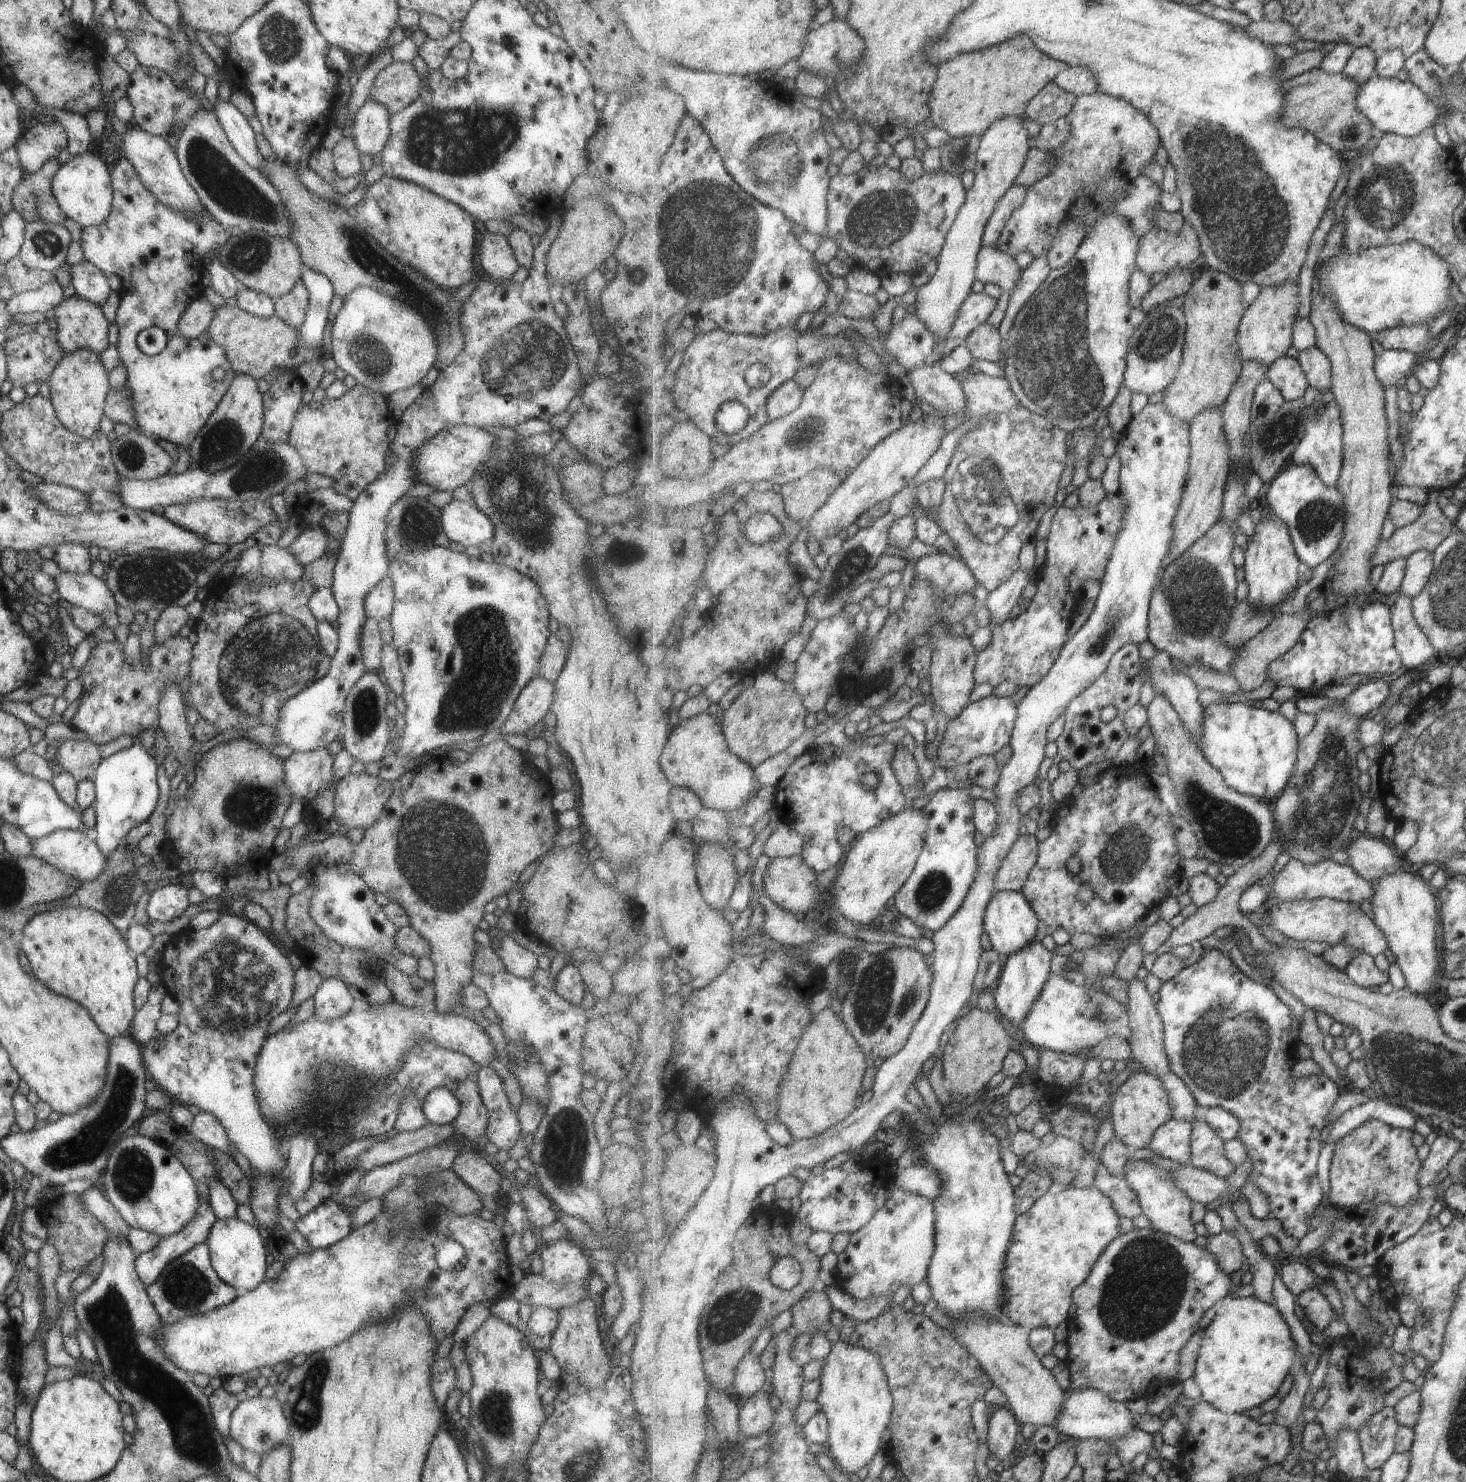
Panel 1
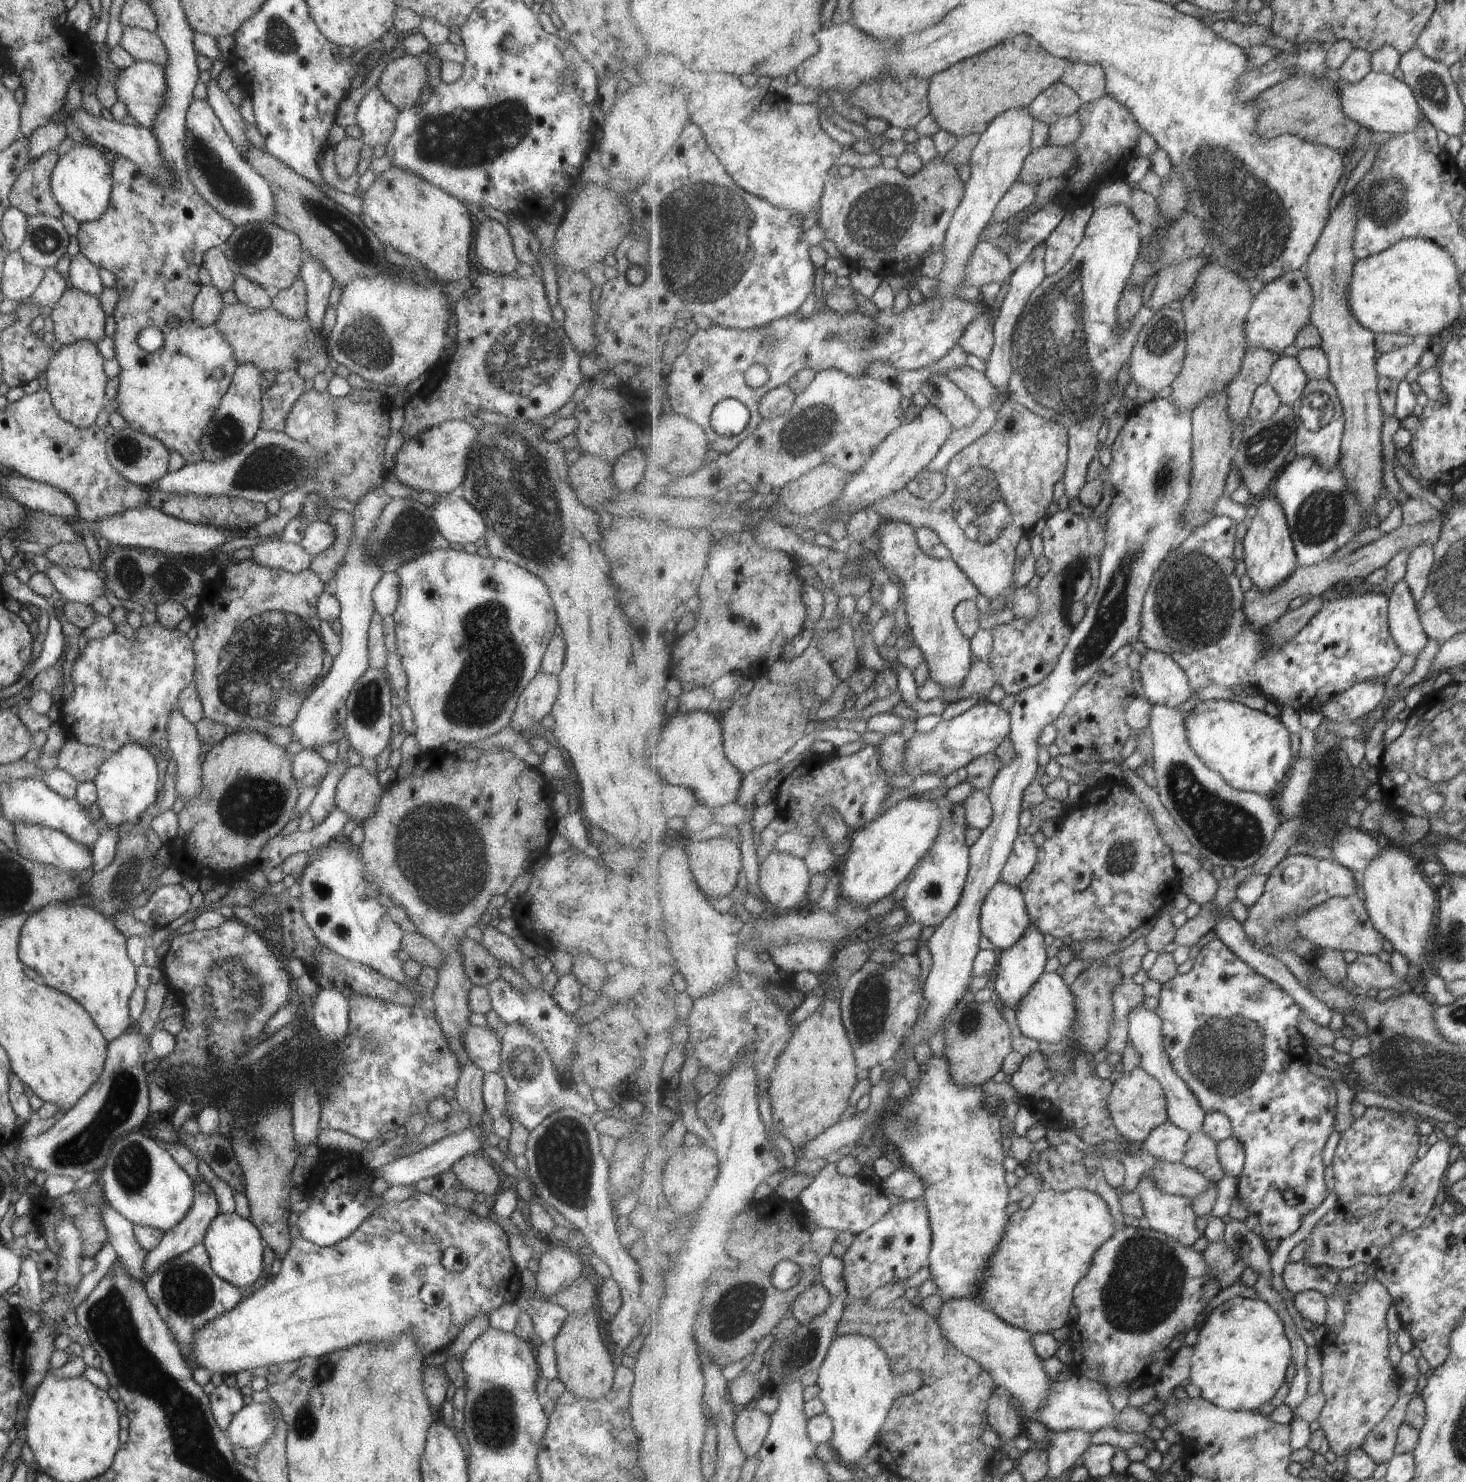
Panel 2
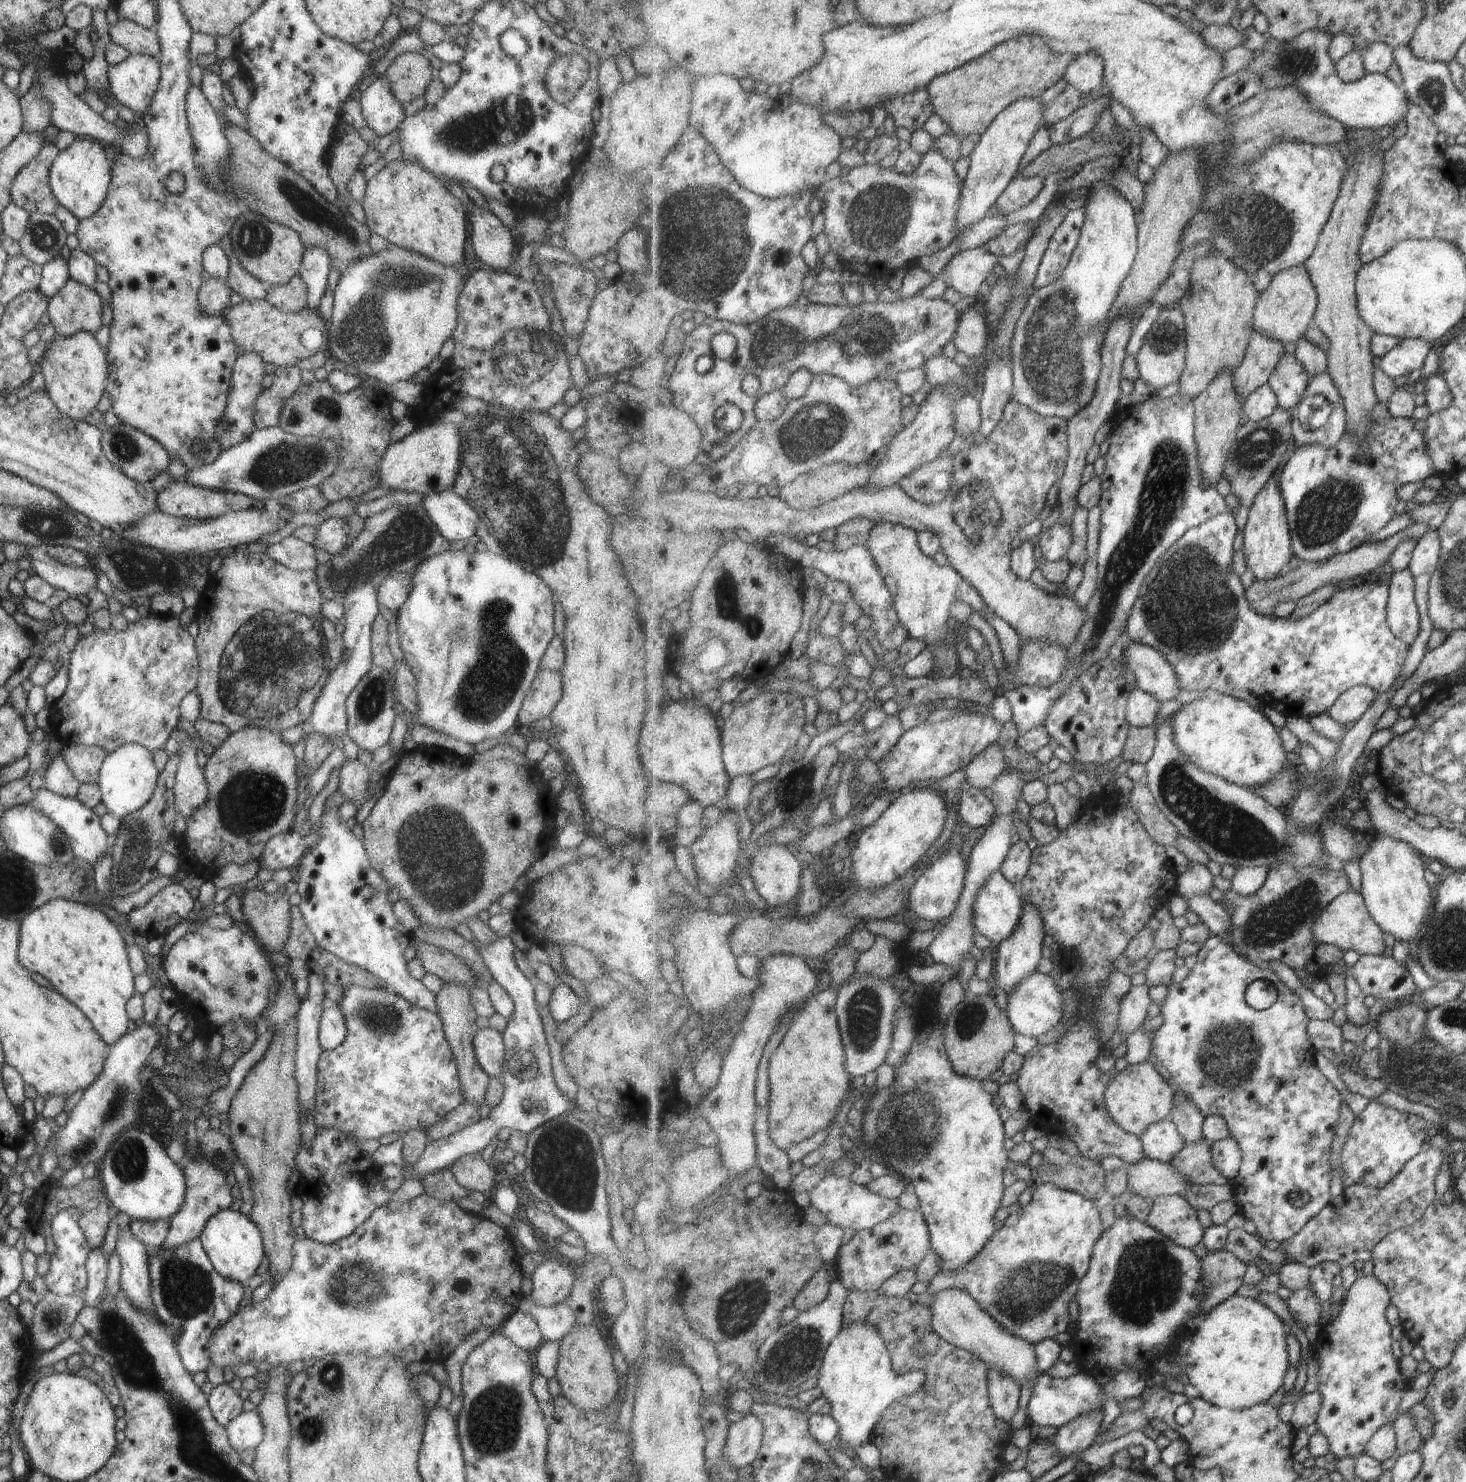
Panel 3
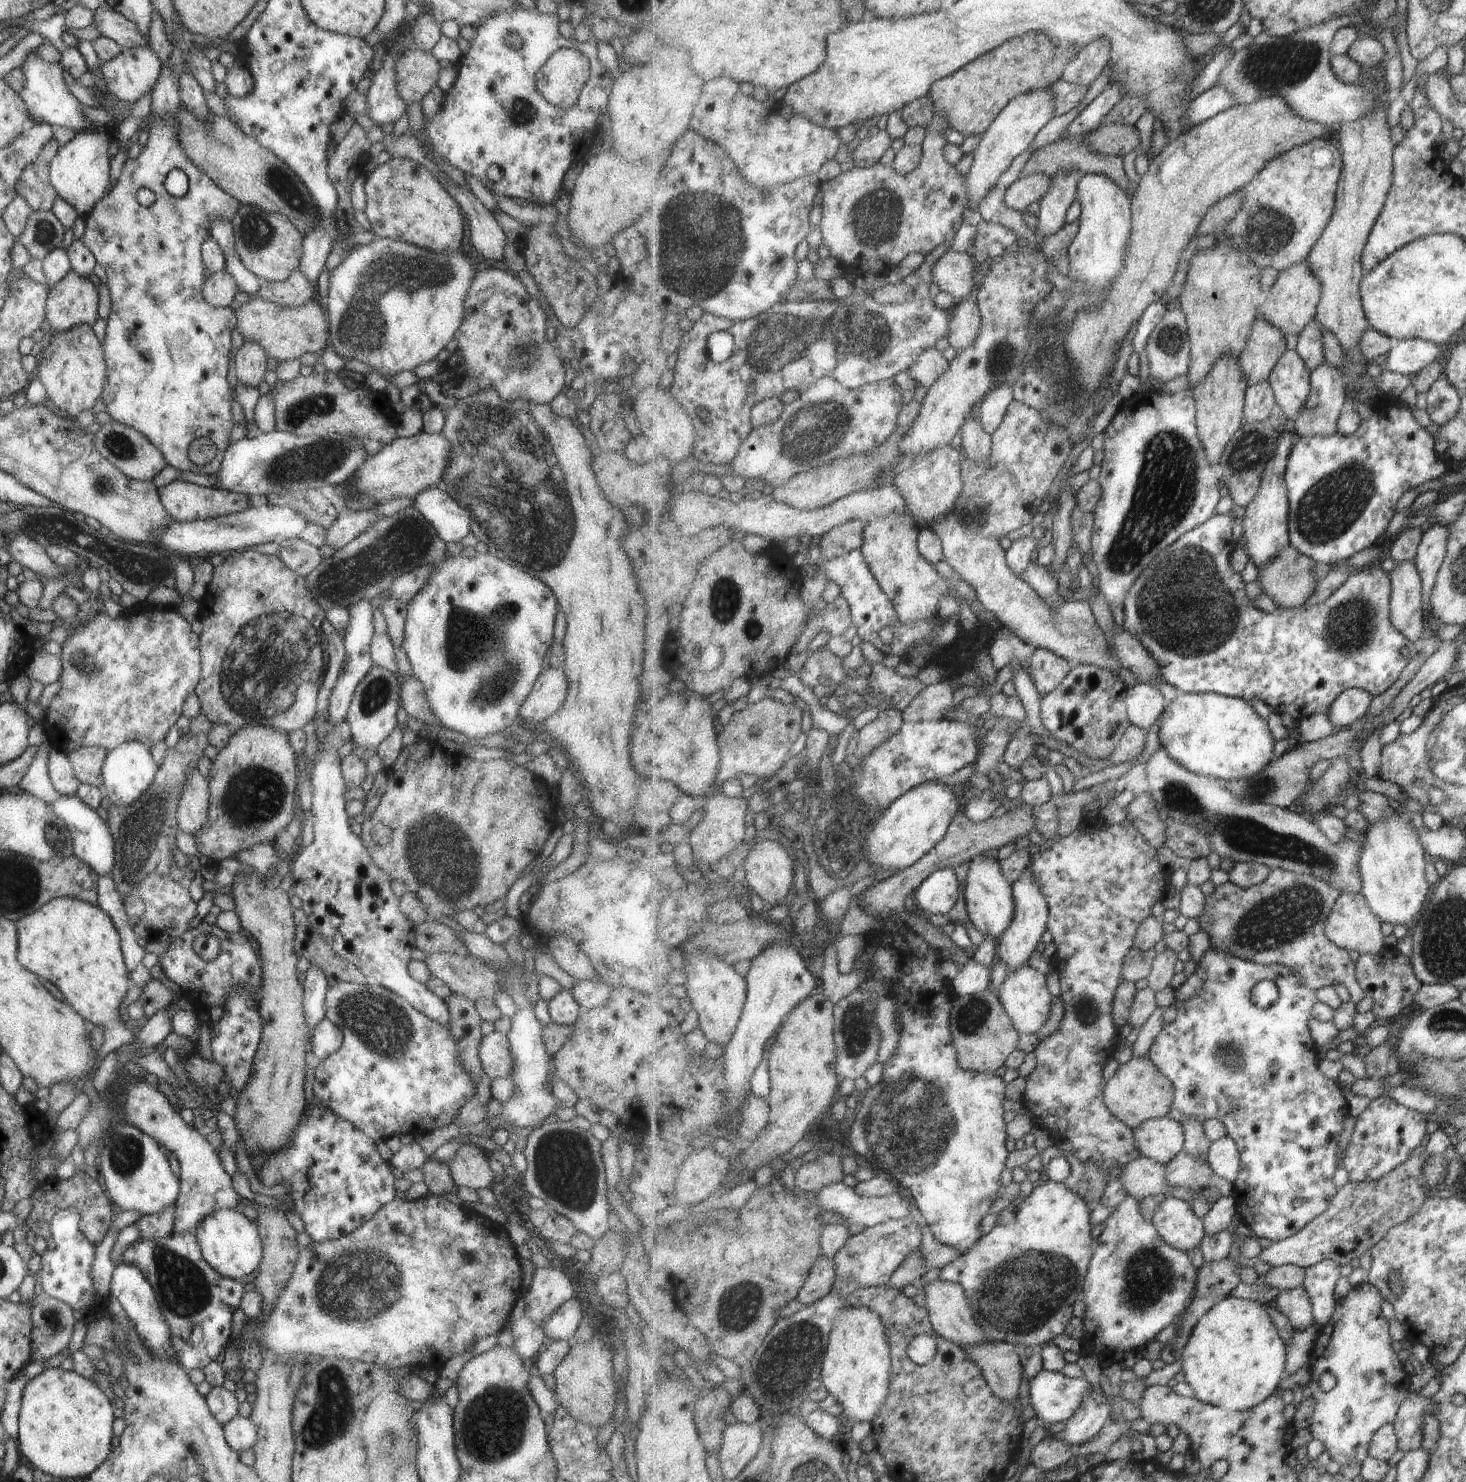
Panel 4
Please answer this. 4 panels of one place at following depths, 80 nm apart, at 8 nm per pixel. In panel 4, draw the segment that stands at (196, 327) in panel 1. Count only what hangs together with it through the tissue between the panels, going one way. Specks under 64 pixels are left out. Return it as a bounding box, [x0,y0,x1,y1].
[202,269,238,307]

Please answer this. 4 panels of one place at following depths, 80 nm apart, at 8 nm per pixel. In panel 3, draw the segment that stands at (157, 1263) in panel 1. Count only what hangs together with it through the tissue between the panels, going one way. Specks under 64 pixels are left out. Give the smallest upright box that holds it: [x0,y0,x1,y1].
[161,1146,232,1249]

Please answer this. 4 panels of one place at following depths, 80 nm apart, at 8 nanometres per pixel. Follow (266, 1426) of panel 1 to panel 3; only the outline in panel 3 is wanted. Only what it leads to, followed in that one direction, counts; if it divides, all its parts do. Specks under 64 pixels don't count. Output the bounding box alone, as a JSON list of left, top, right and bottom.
[224,1408,263,1453]

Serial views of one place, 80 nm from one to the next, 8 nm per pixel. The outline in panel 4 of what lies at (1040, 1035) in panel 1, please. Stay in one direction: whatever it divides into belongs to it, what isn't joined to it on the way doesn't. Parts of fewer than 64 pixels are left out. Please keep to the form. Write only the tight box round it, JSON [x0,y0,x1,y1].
[997,965,1052,1034]

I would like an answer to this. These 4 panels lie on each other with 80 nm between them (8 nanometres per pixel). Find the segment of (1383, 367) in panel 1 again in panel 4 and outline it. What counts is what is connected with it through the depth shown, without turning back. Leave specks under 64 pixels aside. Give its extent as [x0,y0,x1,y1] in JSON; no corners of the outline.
[1383,339,1441,376]

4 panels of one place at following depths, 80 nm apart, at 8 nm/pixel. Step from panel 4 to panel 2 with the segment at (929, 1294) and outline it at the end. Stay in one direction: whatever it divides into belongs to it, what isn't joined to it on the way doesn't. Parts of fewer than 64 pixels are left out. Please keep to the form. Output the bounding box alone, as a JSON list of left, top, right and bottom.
[937,1298,1052,1420]

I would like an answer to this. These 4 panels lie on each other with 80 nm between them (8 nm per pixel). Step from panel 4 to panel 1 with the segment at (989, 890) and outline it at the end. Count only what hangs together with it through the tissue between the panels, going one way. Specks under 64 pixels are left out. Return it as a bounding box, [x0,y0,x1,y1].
[984,891,1038,957]

